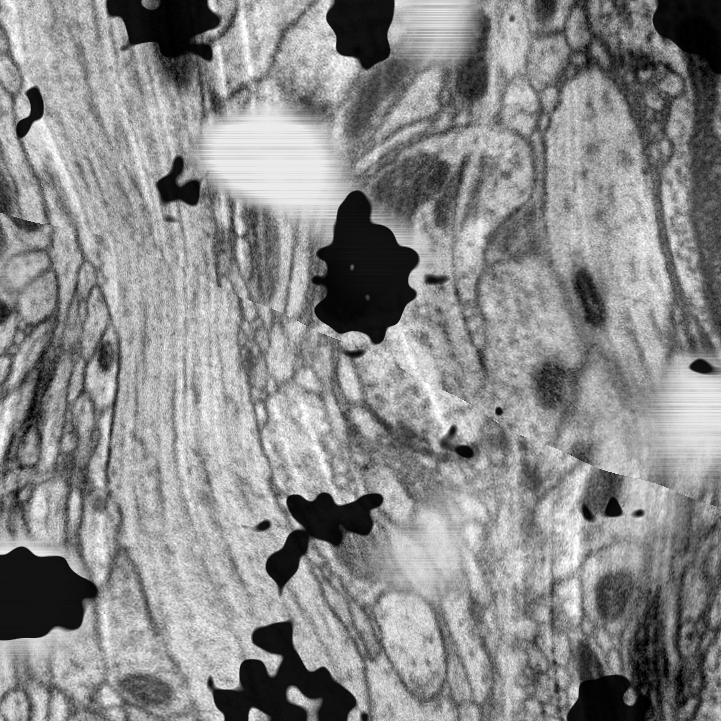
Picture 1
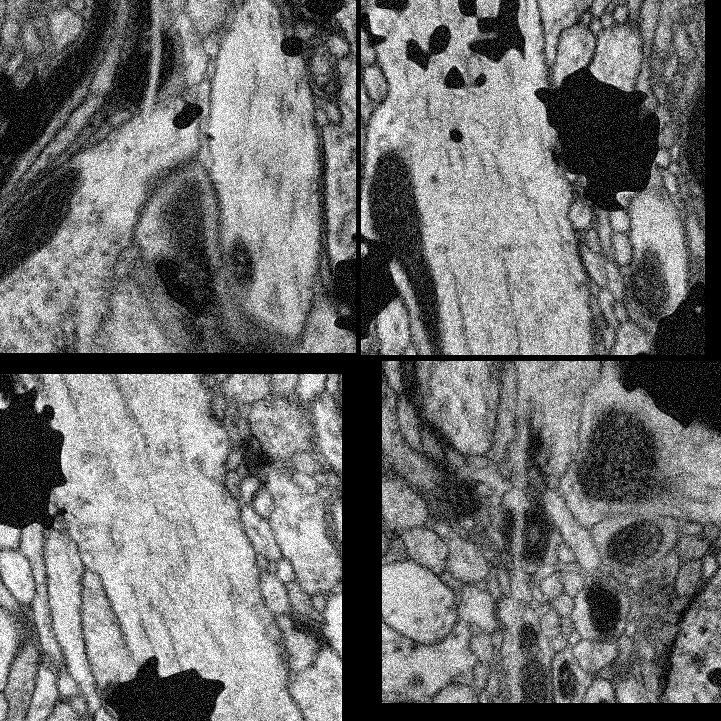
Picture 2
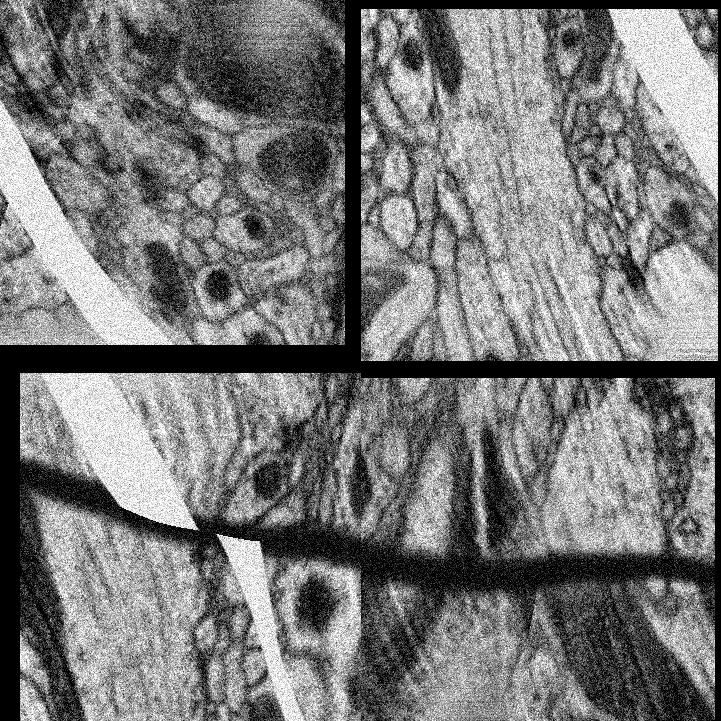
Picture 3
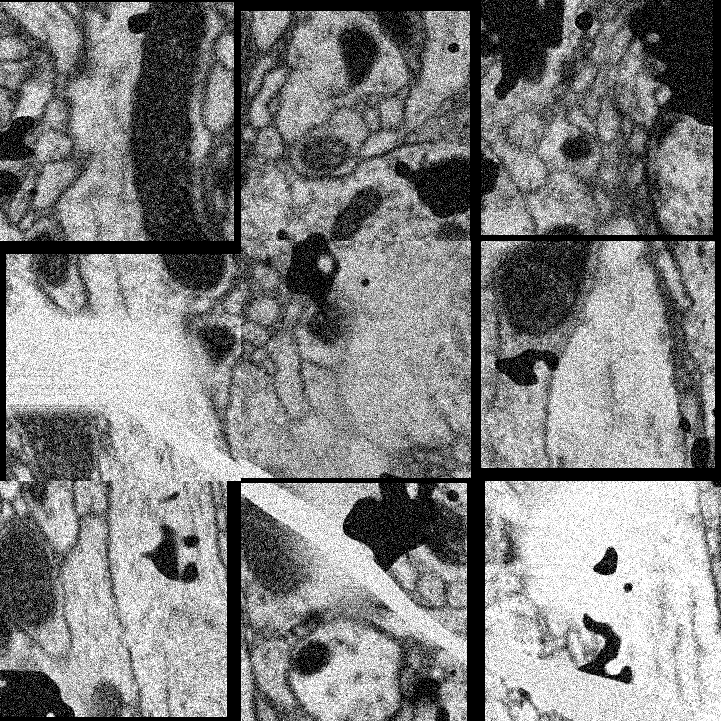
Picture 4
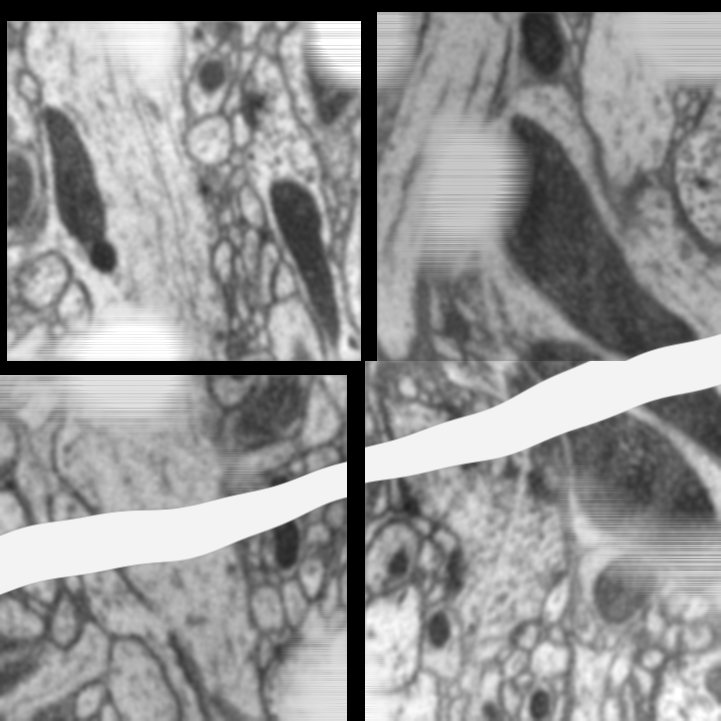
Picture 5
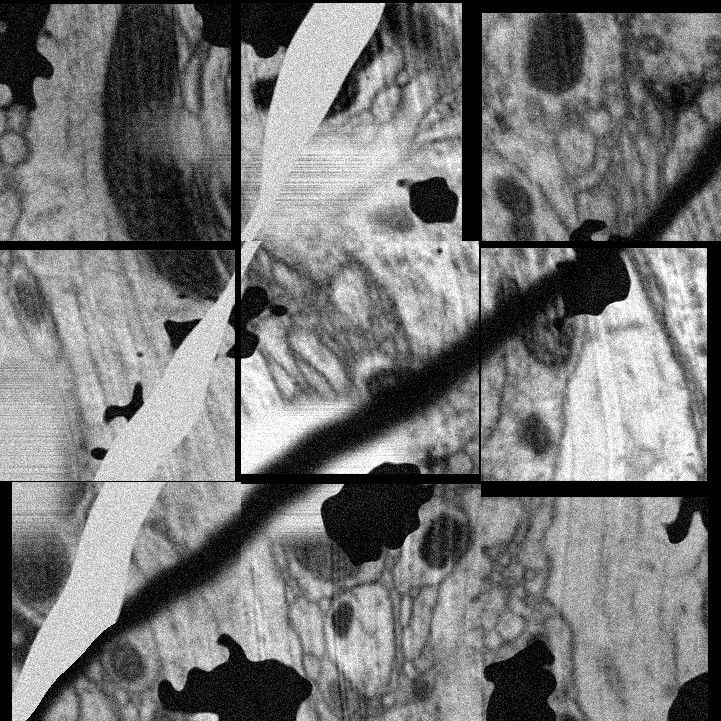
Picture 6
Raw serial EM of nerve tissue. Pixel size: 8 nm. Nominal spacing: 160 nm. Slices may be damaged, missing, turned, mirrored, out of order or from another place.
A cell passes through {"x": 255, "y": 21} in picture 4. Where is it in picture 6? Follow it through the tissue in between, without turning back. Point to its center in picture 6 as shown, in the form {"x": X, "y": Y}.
{"x": 217, "y": 117}

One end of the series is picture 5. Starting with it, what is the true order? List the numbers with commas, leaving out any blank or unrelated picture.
5, 3, 2, 1, 6, 4

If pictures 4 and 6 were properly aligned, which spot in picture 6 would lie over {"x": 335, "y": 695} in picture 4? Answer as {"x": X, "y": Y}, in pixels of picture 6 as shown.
{"x": 356, "y": 673}

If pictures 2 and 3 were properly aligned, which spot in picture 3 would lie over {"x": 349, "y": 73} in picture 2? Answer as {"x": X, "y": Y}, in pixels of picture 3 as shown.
{"x": 692, "y": 473}

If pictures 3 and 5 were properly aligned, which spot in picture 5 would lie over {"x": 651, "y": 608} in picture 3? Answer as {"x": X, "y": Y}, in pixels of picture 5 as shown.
{"x": 639, "y": 271}

